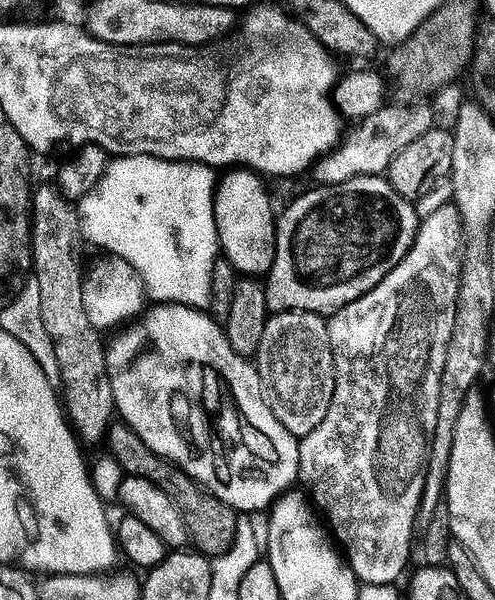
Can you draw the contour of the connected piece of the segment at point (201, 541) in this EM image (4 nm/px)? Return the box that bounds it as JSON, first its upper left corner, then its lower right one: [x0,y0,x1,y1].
[105,425,240,559]

